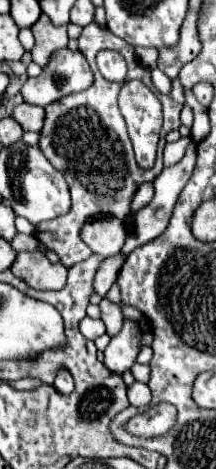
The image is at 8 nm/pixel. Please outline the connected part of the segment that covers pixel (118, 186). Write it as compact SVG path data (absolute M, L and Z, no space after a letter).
M97 21L89 23L79 41L79 51L85 55L85 59L89 61L95 81L87 91L63 97L51 105L45 107L45 125L41 129L41 137L39 137L39 149L41 153L53 163L53 167L57 171L63 173L69 191L71 191L71 209L51 221L43 221L35 225L35 237L41 245L41 251L53 251L59 255L59 261L65 267L71 267L79 261L85 261L91 255L91 249L81 241L79 237L79 229L83 227L83 223L91 217L97 215L115 215L117 219L127 219L129 217L129 203L131 197L135 193L135 189L145 183L145 181L155 181L155 177L163 171L163 147L165 147L165 135L173 129L179 129L181 121L179 121L179 113L183 109L183 103L175 103L171 97L161 95L159 93L159 101L163 103L163 129L161 129L161 139L159 139L159 153L157 153L157 163L153 169L141 169L135 163L133 157L133 147L127 135L127 127L125 127L125 119L117 107L117 95L121 89L121 83L111 83L107 81L97 65L95 65L95 55L101 49L115 49L119 51L125 61L127 61L127 79L139 79L143 81L147 87L153 87L151 83L151 75L149 69L145 69L137 57L135 57L135 49L133 45L129 45L127 41L115 37L107 27L101 27Z

